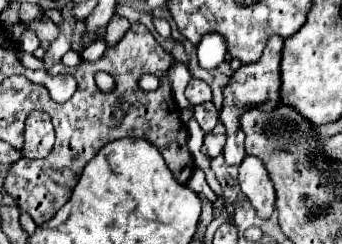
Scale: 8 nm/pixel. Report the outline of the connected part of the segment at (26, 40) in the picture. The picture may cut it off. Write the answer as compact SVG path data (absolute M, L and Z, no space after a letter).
M26 31L26 33L20 37L18 43L20 43L20 49L26 51L26 53L32 53L32 51L40 45L38 37L34 37L34 33L30 33L30 31Z

